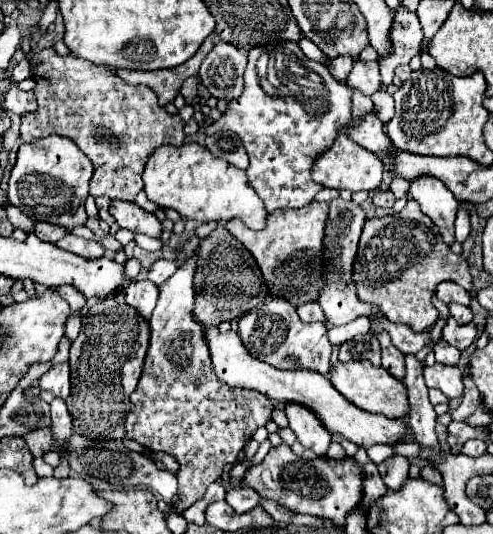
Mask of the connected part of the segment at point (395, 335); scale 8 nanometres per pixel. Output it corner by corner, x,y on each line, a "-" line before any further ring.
372,318
372,332
378,334
386,330
392,338
392,342
396,344
396,348
402,352
402,354
416,354
420,348
424,348
430,340
428,332
412,332
408,326
402,326
402,324
392,324
388,322
386,318
382,318
380,322
376,318

